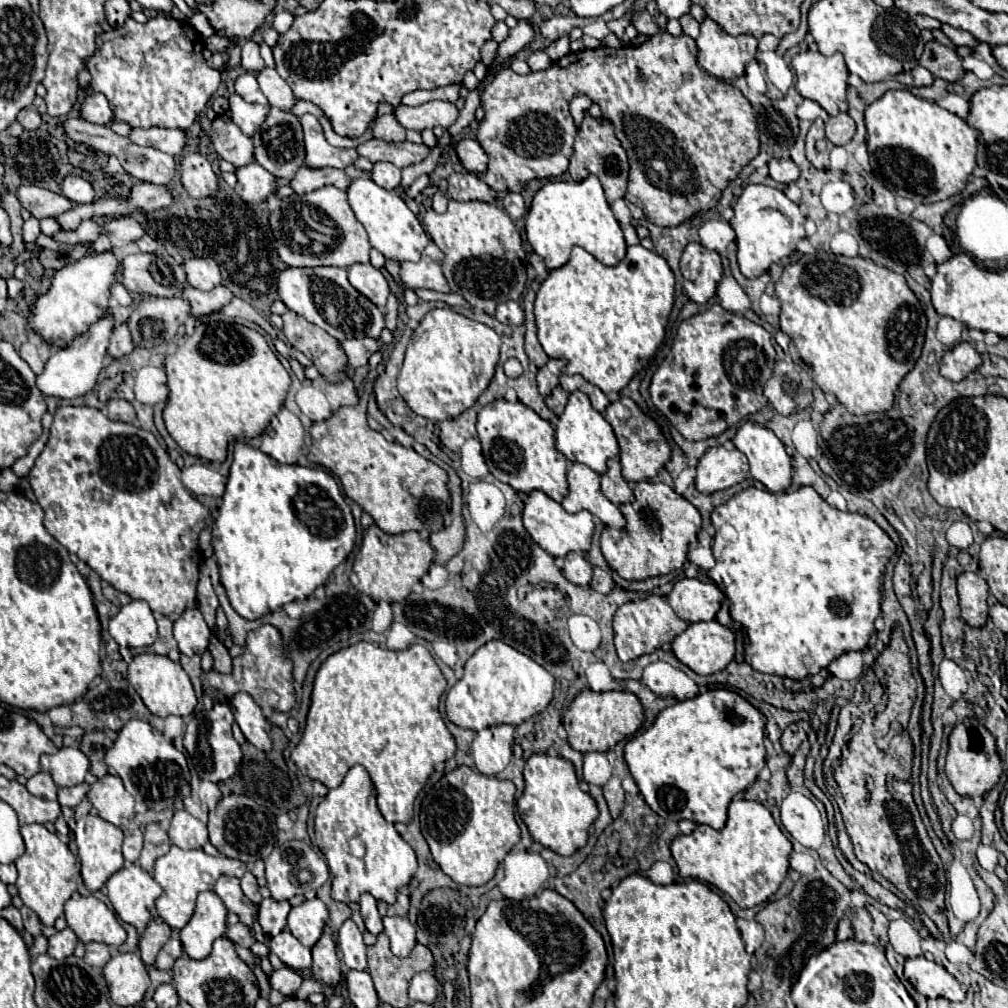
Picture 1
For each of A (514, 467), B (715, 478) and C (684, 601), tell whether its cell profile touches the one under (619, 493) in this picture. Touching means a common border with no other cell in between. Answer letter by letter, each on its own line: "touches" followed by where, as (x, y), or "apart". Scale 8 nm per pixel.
A: apart
B: apart
C: apart

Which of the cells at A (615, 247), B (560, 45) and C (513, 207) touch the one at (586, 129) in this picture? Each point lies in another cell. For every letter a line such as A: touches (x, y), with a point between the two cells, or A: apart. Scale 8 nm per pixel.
A: touches (600, 184)
B: apart
C: apart

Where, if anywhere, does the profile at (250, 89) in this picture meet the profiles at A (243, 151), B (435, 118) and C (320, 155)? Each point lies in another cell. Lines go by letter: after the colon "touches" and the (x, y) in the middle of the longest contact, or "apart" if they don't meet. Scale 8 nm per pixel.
A: apart
B: apart
C: apart

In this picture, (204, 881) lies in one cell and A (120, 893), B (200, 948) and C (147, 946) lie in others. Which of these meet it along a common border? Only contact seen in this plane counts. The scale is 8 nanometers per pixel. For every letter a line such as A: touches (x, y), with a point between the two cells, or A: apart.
A: touches (160, 893)
B: touches (195, 907)
C: touches (165, 921)

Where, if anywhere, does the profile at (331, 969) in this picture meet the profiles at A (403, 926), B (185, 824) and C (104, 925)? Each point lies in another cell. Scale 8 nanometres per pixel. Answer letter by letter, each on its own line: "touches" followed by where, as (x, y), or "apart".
A: apart
B: apart
C: apart

